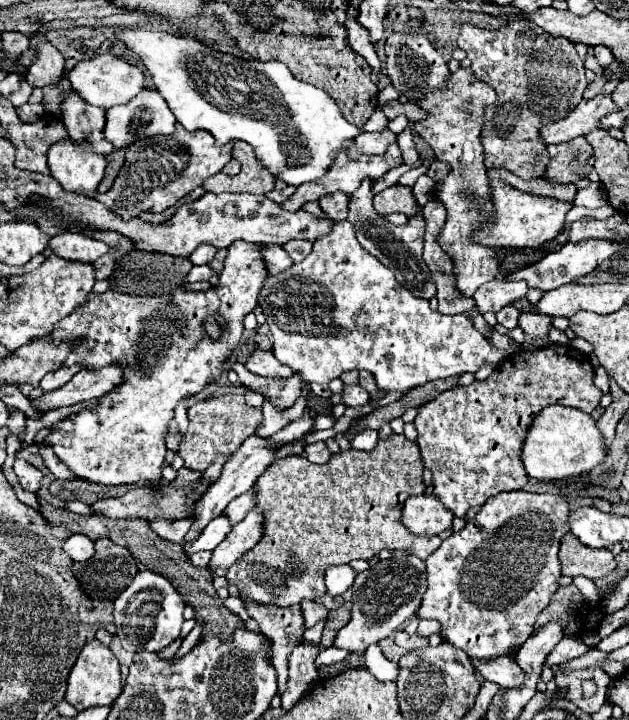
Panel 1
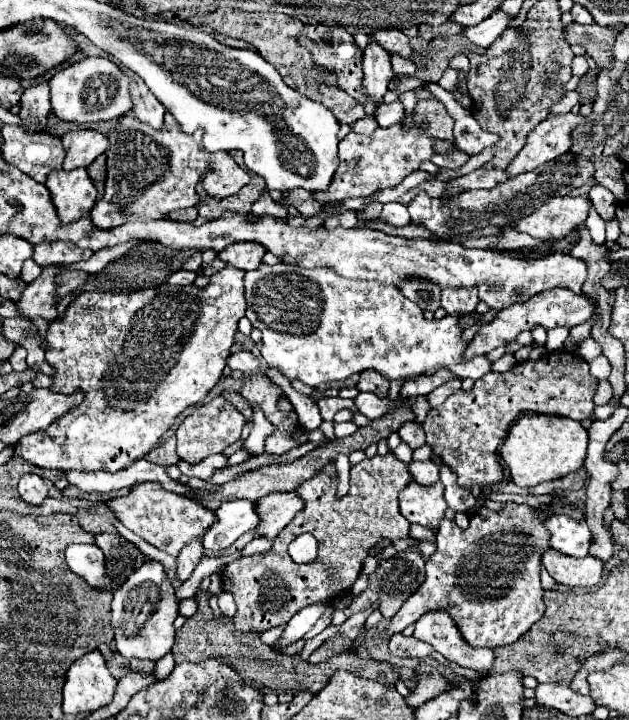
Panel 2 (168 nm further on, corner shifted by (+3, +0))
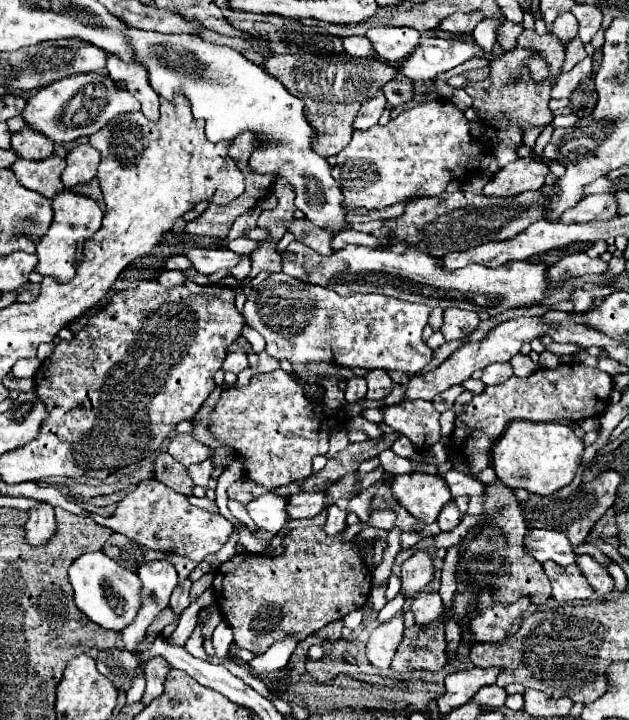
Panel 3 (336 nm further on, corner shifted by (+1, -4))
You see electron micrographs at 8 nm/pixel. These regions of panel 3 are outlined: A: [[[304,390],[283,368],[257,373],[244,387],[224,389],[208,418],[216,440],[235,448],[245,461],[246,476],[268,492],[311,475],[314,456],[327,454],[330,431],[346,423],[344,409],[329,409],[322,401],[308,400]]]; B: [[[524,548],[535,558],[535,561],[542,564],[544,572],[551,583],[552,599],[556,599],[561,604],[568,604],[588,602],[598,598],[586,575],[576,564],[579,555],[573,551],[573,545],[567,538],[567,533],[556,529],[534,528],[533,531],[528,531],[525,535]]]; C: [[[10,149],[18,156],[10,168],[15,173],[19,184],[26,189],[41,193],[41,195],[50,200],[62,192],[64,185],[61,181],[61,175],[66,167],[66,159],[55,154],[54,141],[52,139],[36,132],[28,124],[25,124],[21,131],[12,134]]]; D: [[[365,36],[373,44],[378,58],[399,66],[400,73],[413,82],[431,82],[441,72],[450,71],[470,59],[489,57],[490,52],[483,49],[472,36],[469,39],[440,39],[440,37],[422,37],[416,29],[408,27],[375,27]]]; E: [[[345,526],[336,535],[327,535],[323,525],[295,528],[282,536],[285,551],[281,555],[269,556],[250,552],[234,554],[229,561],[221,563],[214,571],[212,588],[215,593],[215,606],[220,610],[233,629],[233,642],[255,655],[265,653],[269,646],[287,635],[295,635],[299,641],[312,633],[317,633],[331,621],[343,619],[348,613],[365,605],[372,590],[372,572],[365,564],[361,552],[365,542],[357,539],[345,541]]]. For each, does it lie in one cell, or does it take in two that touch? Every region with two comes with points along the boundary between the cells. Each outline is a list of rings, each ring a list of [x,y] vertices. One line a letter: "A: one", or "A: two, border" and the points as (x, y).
A: one
B: two, border (541, 563), (546, 560), (553, 560), (561, 565), (575, 563)
C: two, border (54, 152), (42, 159), (28, 159), (20, 155), (18, 156)
D: two, border (421, 36), (414, 51), (398, 65)
E: one

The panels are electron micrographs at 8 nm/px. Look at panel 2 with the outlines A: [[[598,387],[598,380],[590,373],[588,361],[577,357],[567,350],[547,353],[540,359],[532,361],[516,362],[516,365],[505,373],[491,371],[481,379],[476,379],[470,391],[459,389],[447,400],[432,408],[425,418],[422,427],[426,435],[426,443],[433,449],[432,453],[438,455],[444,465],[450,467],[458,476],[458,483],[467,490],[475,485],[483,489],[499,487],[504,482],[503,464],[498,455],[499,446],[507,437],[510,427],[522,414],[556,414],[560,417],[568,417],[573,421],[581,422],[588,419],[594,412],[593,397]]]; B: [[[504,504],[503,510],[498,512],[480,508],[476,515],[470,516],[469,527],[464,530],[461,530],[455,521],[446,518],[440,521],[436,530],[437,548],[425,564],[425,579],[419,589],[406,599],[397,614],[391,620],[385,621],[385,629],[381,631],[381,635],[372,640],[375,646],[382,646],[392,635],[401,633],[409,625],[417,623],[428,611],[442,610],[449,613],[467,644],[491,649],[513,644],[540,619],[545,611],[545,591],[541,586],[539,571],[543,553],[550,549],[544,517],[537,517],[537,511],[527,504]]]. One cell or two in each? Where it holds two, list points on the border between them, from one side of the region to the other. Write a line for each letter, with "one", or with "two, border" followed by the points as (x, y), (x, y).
A: one
B: one

